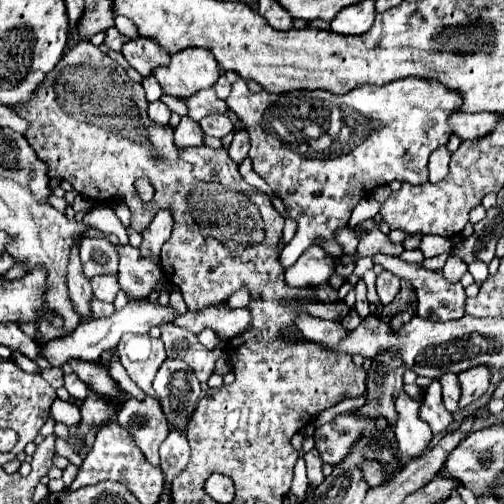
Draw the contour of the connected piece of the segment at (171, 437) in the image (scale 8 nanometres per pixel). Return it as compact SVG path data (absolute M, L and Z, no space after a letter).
M170 428L166 440L160 446L160 468L164 472L166 486L170 486L172 478L178 472L182 472L188 460L190 460L190 446L184 432L180 432L178 428Z

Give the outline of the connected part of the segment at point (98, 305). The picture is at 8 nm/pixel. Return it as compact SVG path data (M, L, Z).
M93 297L91 310L95 318L106 318L114 313L115 308L112 303L105 303Z

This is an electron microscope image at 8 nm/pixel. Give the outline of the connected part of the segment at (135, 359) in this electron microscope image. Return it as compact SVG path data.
M124 334L118 342L118 352L122 366L126 368L128 376L136 382L136 386L142 388L148 396L158 398L158 394L152 388L152 380L162 362L168 358L164 342L160 338L150 338L148 334Z

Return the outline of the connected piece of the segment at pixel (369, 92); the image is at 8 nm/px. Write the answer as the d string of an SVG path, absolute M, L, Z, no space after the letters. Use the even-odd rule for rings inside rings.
M240 78L240 80L236 80L236 82L234 82L234 84L232 84L232 92L230 92L230 96L228 96L228 98L226 98L226 104L228 104L228 108L230 108L230 110L232 110L232 112L236 112L236 116L238 116L238 118L240 118L240 120L242 120L242 122L244 122L244 128L246 128L246 130L248 130L248 132L250 132L250 150L252 150L252 152L250 152L250 160L252 160L252 166L254 166L254 172L256 172L256 174L258 174L258 176L260 176L260 178L264 178L264 180L266 180L266 184L268 184L268 186L270 186L270 188L272 188L272 190L274 190L274 194L276 194L276 196L278 196L278 198L282 198L282 202L284 202L284 206L286 206L286 212L288 212L288 216L290 216L290 218L294 218L294 220L296 220L296 222L298 222L298 232L296 232L296 236L294 236L294 238L292 238L292 240L290 240L290 242L288 242L288 244L286 244L286 248L284 248L284 250L282 250L282 252L280 252L280 264L282 264L282 268L284 268L284 270L286 270L286 268L290 268L290 266L292 266L292 264L294 264L294 262L296 262L296 260L298 260L298 256L300 256L300 254L302 254L302 252L304 252L304 250L306 250L306 248L308 248L308 246L312 246L312 244L314 244L314 240L316 240L316 238L324 238L324 240L332 240L332 238L334 238L334 234L336 234L336 230L340 230L340 228L344 228L344 226L346 226L346 224L348 224L348 220L350 220L350 212L352 212L352 210L354 210L354 206L356 206L356 204L358 204L358 202L360 202L360 200L362 200L362 198L366 198L366 196L370 196L370 194L372 194L372 192L374 192L374 190L376 190L376 188L378 188L378 186L382 186L382 184L390 184L390 182L392 182L392 180L400 180L400 182L410 182L410 184L422 184L422 182L426 182L426 180L428 180L428 168L426 168L426 166L428 166L428 156L430 156L430 154L432 154L432 152L434 152L434 150L436 150L436 148L438 148L438 146L444 146L444 144L446 144L446 142L448 142L448 140L450 140L450 136L452 136L452 134L454 134L454 132L452 132L452 128L450 128L450 126L448 126L448 118L450 118L450 116L452 116L452 114L454 114L454 112L456 112L456 110L458 110L458 108L460 108L460 106L462 106L462 94L460 94L460 92L456 92L456 90L450 90L450 88L446 88L446 86L442 86L442 84L438 84L438 82L436 82L436 80L426 80L426 78L402 78L402 80L394 80L394 82L390 82L390 84L386 84L386 86L370 86L370 84L366 84L366 86L358 86L358 88L352 88L352 90L350 90L350 92L348 92L348 94L340 94L340 96L336 96L336 94L330 94L330 92L324 92L324 90L322 90L322 92L320 92L320 100L318 100L318 96L308 96L308 94L304 94L304 96L302 96L302 94L300 94L300 92L292 92L292 94L280 94L280 96L278 96L278 94L268 94L268 92L266 92L266 90L262 90L262 92L258 92L258 94L252 94L252 92L250 92L250 90L248 90L248 86L246 86L246 82L244 82L244 80L242 80L242 78ZM304 102L306 102L306 104L308 104L308 108L306 108L306 110L308 110L308 112L306 112L306 114L300 114L300 112L298 112L298 106L300 106L300 104L304 104ZM334 106L336 106L336 132L330 132L330 126L332 126L332 118L330 118L330 114L332 114L332 108L334 108Z

